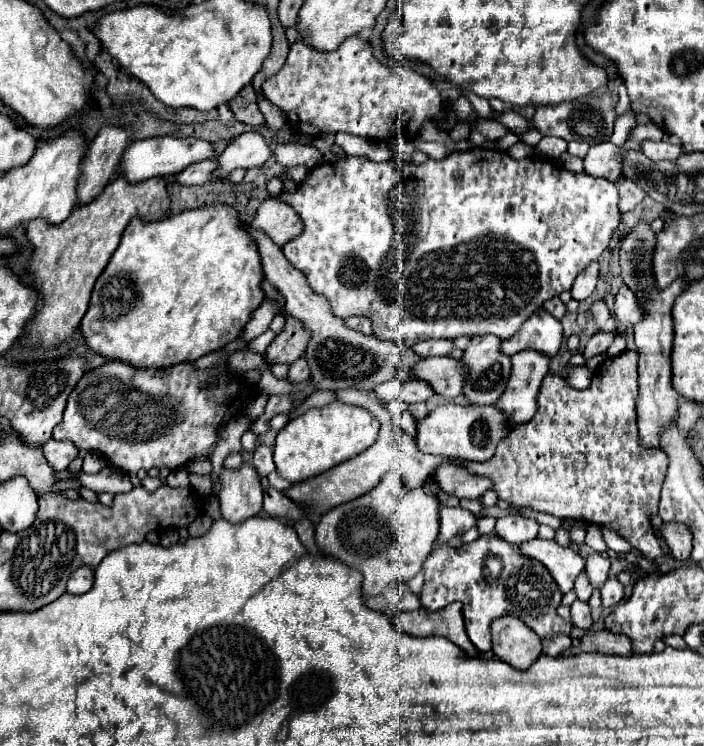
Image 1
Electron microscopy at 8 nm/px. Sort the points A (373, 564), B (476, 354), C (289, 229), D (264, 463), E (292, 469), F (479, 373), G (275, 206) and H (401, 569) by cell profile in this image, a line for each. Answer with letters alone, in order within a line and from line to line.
A H
B F
C G
D
E

